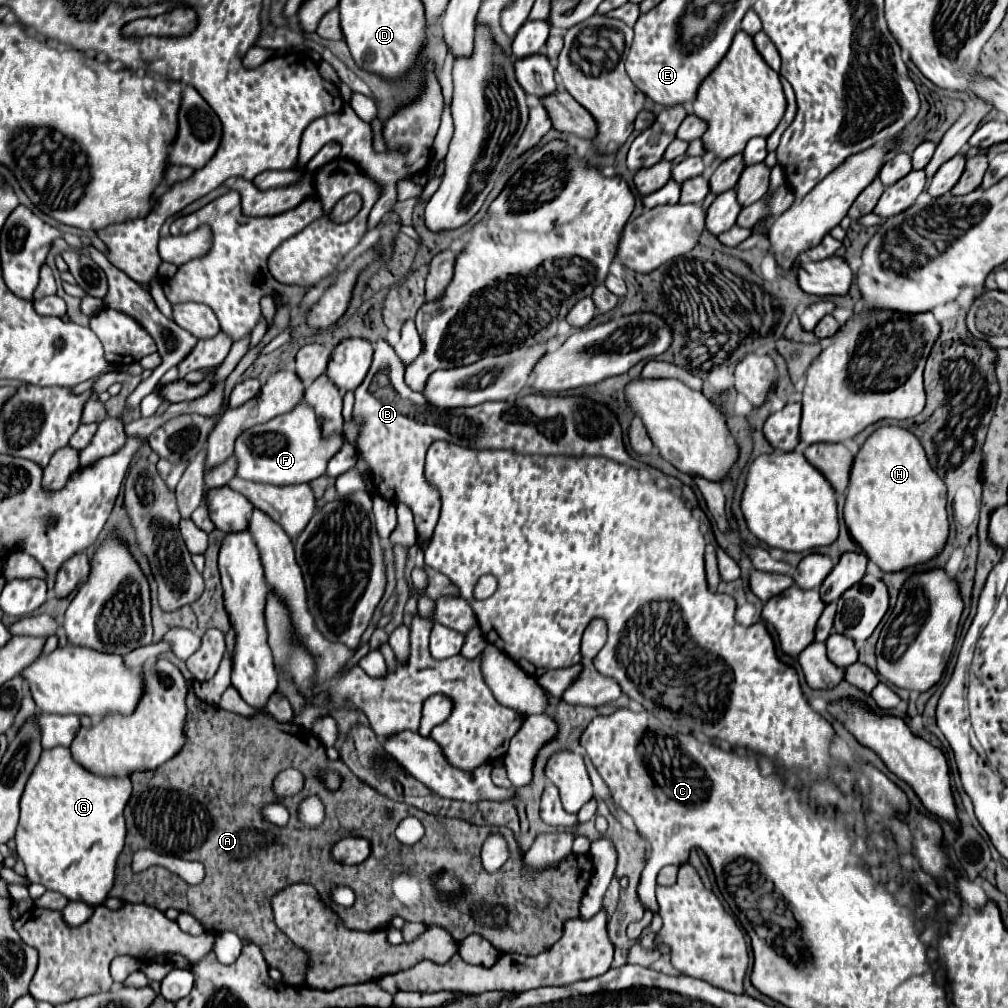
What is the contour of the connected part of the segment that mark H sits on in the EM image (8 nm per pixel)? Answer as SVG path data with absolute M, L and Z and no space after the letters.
M880 427L866 439L852 465L844 521L852 539L884 573L924 565L944 551L950 533L946 485L932 471L912 433L900 427Z

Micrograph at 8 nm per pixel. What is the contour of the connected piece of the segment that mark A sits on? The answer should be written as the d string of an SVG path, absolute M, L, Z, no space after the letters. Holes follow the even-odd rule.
M188 681L188 721L184 725L184 737L188 741L184 743L184 749L172 757L172 761L166 761L164 765L152 769L152 771L136 771L130 775L132 781L132 797L128 799L128 809L124 809L126 825L128 825L128 839L124 845L124 853L120 853L120 861L116 861L116 885L112 887L112 893L108 897L120 897L130 903L144 903L152 905L160 911L166 911L168 907L174 907L176 911L190 913L196 917L202 927L216 935L218 931L232 931L240 935L244 941L252 941L260 947L264 953L264 959L270 967L278 969L284 977L284 983L292 987L306 985L306 971L308 971L308 953L304 949L296 949L296 945L276 927L274 915L272 915L272 897L286 889L292 883L310 883L316 887L316 891L326 897L326 903L330 901L330 893L334 887L350 887L356 895L356 901L352 907L336 907L336 913L342 917L344 925L348 929L356 931L376 931L386 927L394 915L400 915L406 921L438 925L446 929L456 943L464 941L464 937L476 933L488 939L500 953L520 953L520 955L540 955L546 949L550 949L564 931L564 921L572 917L580 917L580 901L588 889L588 881L592 879L592 857L586 855L568 855L560 867L546 867L544 871L530 871L524 867L524 855L520 853L520 843L516 841L514 833L510 829L490 829L478 827L460 819L448 819L438 815L428 815L412 805L392 801L370 785L362 783L340 759L328 761L324 745L312 737L312 733L296 723L278 723L268 715L256 715L252 719L246 719L242 715L230 713L220 709L218 705L208 705L200 701L194 695L192 683ZM284 769L298 769L304 775L304 789L298 795L310 795L316 793L320 801L326 807L326 819L318 827L304 825L296 815L296 795L278 799L282 801L290 811L290 823L286 827L276 827L264 817L260 817L260 807L276 801L272 781L274 777ZM326 771L336 771L342 779L338 791L330 791L324 785L322 775ZM406 817L418 817L422 825L426 827L426 835L416 845L402 845L394 837L394 831L398 823ZM500 831L510 847L510 859L500 867L496 873L488 873L482 867L480 861L480 847L484 839L492 833ZM344 837L364 837L370 841L370 857L360 865L342 865L334 863L330 857L330 849L336 841ZM138 849L152 849L160 855L172 855L186 861L200 861L204 865L204 879L198 885L188 885L184 879L176 877L164 867L150 867L142 873L132 873L130 859L132 853ZM434 871L454 871L454 875L462 881L464 893L456 901L442 903L430 883L430 873ZM400 873L412 873L416 877L422 877L422 905L416 907L404 907L398 903L398 899L392 895L392 879Z

